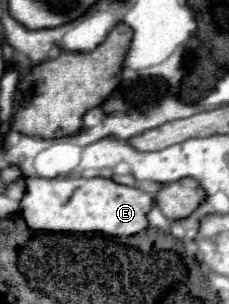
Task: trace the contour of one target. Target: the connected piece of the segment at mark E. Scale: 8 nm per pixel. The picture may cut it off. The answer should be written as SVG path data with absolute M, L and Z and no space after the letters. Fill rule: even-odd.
M25 178L25 194L19 210L31 230L49 232L103 232L109 236L131 236L147 228L147 212L153 208L153 196L139 188L117 184L109 178Z

